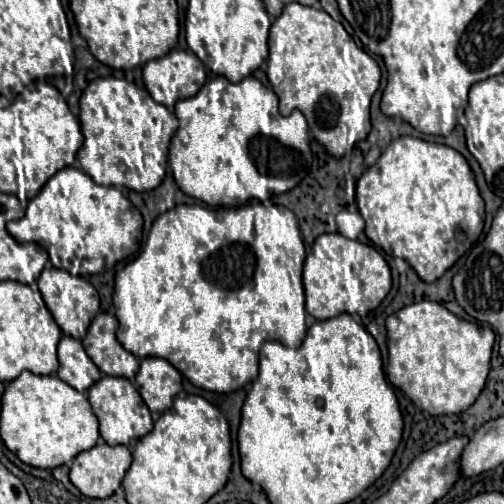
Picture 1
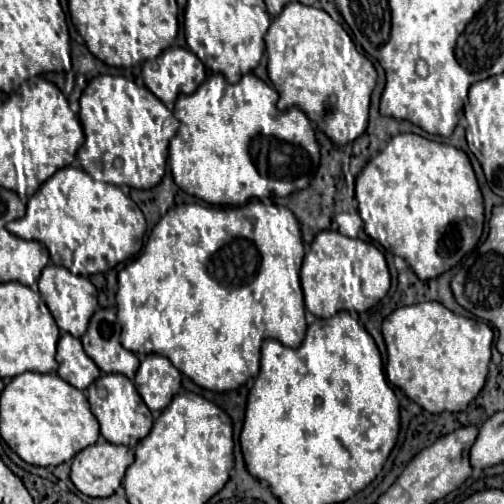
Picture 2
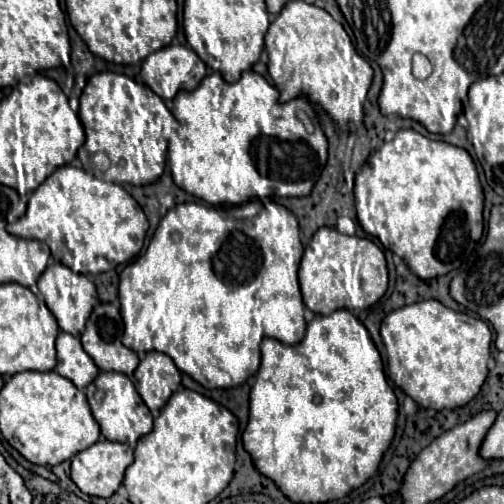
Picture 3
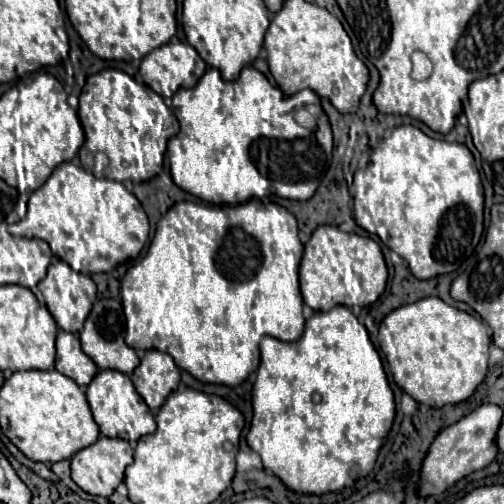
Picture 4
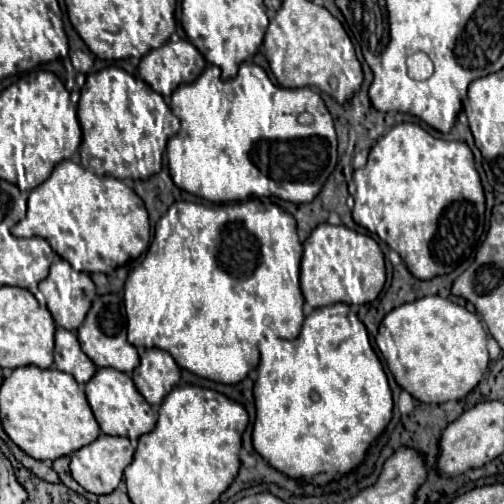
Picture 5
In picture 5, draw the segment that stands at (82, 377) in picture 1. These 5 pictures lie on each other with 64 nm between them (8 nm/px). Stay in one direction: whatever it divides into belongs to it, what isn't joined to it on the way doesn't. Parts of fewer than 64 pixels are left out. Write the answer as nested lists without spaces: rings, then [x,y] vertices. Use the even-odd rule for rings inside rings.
[[[56,328],[54,340],[56,340],[56,350],[54,350],[56,368],[66,374],[72,374],[76,378],[76,382],[84,386],[94,376],[96,366],[82,352],[76,334],[70,330],[64,330],[64,328]]]

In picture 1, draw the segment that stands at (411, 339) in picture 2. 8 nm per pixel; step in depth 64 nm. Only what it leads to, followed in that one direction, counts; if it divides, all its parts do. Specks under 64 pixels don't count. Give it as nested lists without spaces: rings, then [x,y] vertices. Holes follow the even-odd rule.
[[[438,302],[404,306],[386,320],[388,380],[418,408],[438,414],[460,414],[472,406],[490,372],[494,332],[490,326],[462,320]]]

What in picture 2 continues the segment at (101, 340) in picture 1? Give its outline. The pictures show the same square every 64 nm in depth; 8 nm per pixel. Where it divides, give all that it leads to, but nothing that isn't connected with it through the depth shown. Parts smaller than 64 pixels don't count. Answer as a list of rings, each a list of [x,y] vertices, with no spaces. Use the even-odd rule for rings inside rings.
[[[98,308],[92,314],[82,344],[102,372],[118,372],[130,380],[136,374],[140,361],[120,344],[120,324],[114,308]]]

